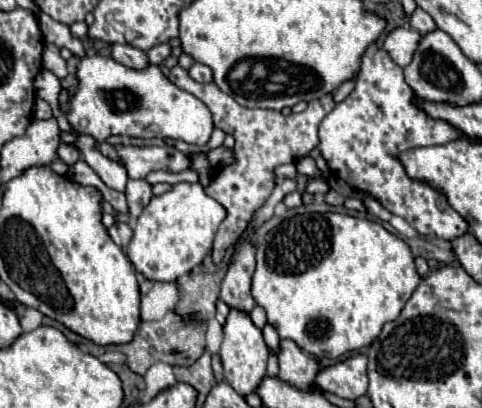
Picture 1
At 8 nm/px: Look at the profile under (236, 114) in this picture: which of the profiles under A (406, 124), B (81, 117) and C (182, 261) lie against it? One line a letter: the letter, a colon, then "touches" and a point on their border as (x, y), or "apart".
A: touches (321, 123)
B: touches (194, 96)
C: touches (221, 221)

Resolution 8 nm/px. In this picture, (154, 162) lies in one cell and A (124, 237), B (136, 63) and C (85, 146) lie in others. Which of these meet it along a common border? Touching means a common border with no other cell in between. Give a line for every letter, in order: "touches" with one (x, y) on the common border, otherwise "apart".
A: apart
B: apart
C: touches (112, 160)

